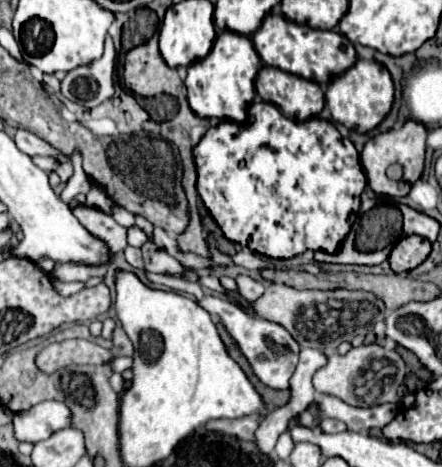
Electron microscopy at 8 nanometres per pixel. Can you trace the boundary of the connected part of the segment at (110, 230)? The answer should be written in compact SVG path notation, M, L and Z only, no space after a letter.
M77 205L73 207L73 215L81 221L81 225L85 225L85 229L89 229L89 233L101 237L109 245L113 255L127 247L127 229L121 227L111 215L103 213L101 209Z

